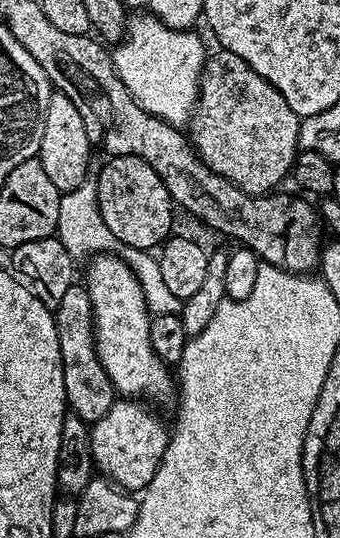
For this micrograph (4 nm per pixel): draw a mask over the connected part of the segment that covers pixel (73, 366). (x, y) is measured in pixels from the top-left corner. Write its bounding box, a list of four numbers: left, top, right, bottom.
[54,283,118,423]

